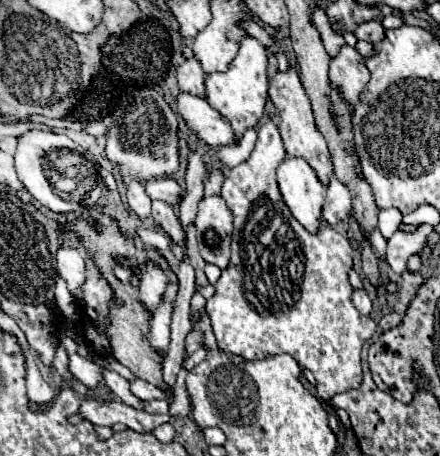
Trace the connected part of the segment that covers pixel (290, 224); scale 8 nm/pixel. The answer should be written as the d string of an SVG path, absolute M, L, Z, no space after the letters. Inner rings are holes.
M266 121L258 129L258 141L250 157L226 173L222 197L234 213L232 263L214 285L216 295L208 299L206 315L218 351L248 361L288 353L316 377L318 397L330 401L336 393L356 389L362 383L360 351L366 339L376 333L376 323L370 317L362 317L352 305L352 285L348 281L348 271L352 269L350 241L326 223L320 233L306 233L284 205L276 181L276 169L284 157L286 149L278 123ZM260 199L270 203L268 221L272 217L282 219L282 245L260 243L258 227L262 227L262 221L254 217Z

